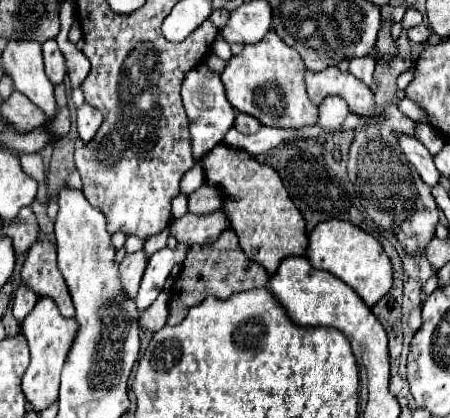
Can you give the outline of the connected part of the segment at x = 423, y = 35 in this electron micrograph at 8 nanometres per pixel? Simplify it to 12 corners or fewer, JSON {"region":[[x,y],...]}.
{"region":[[423,23],[409,29],[413,43],[425,43],[431,29]]}

